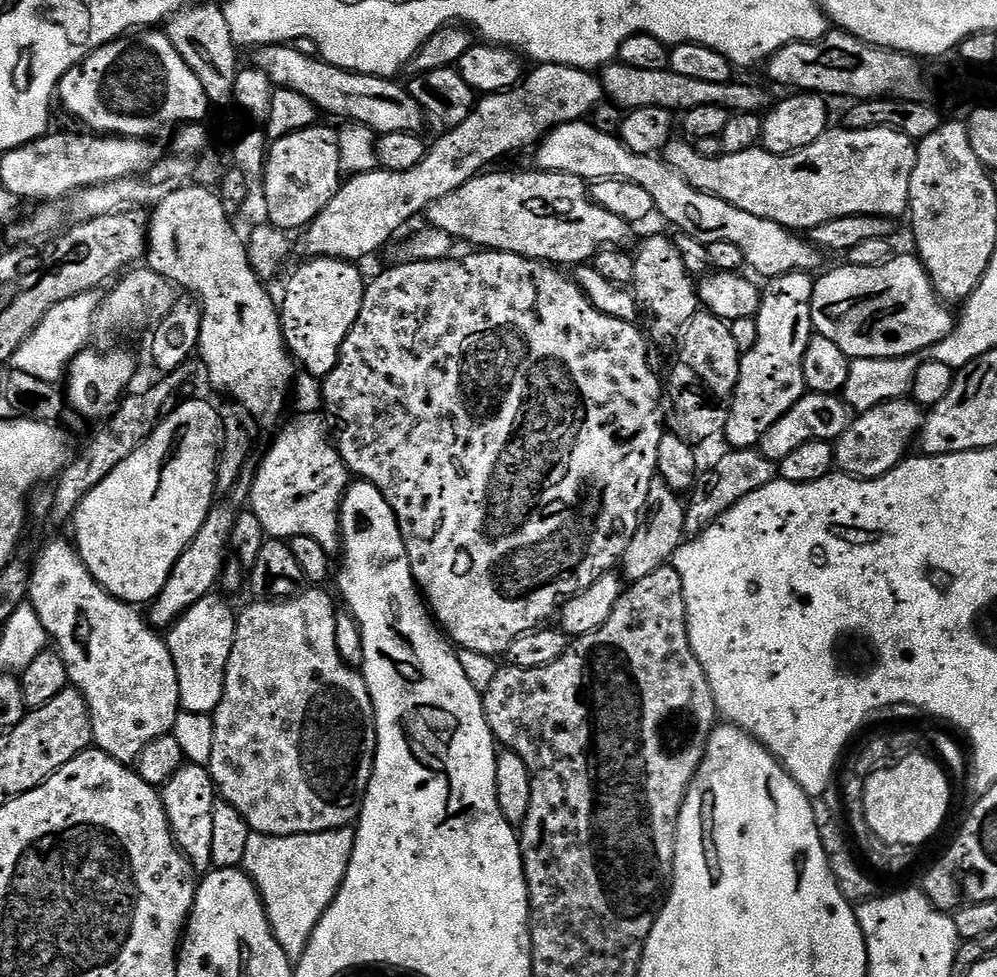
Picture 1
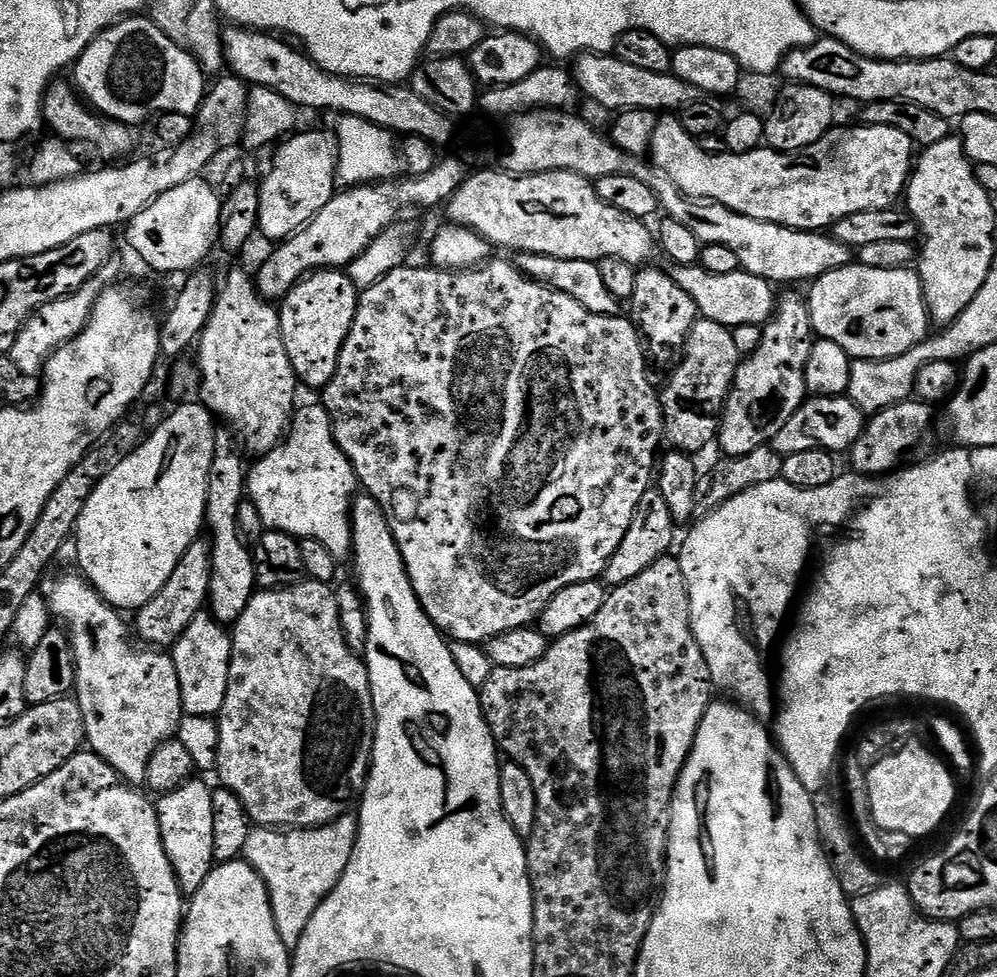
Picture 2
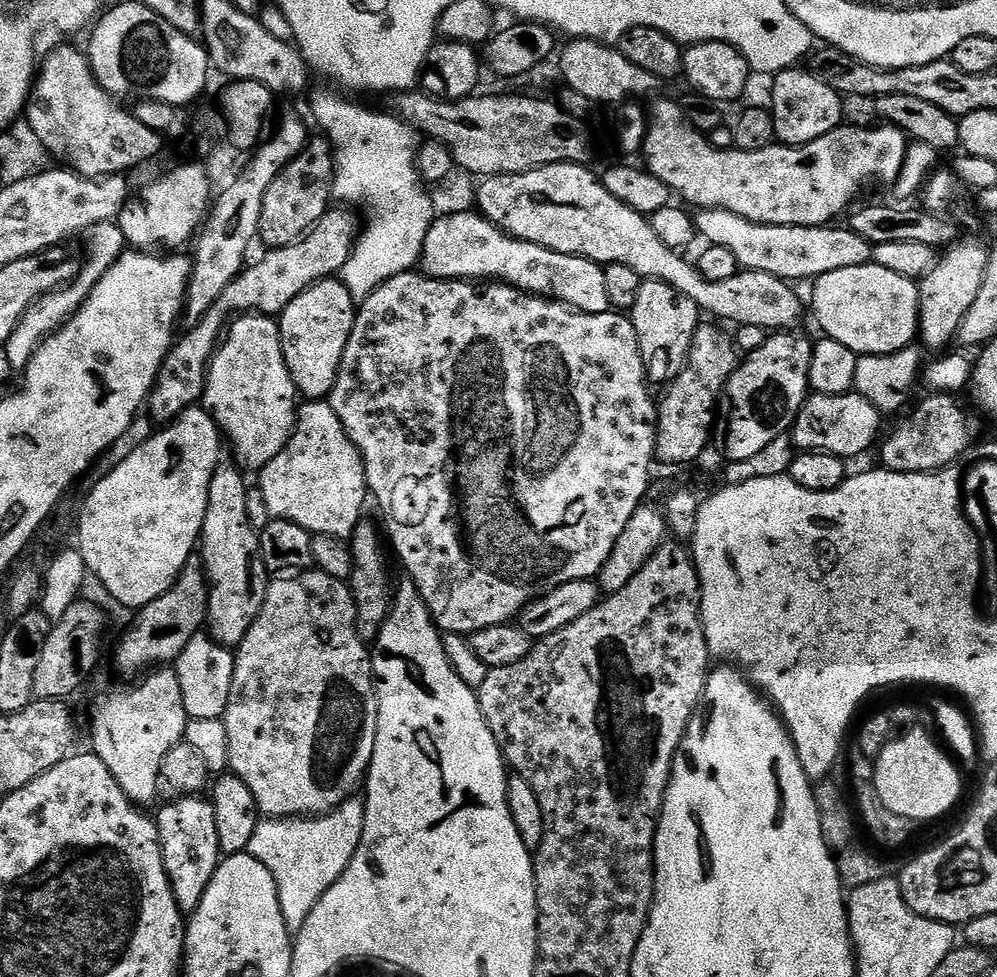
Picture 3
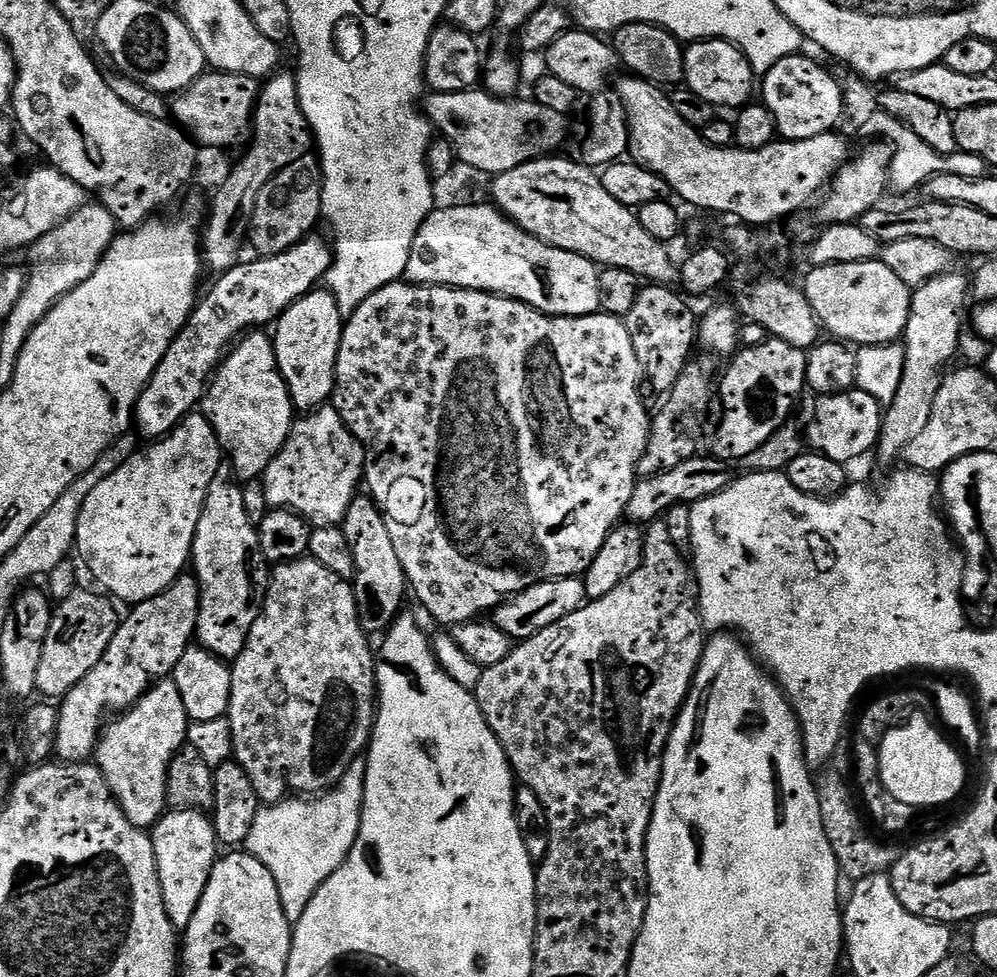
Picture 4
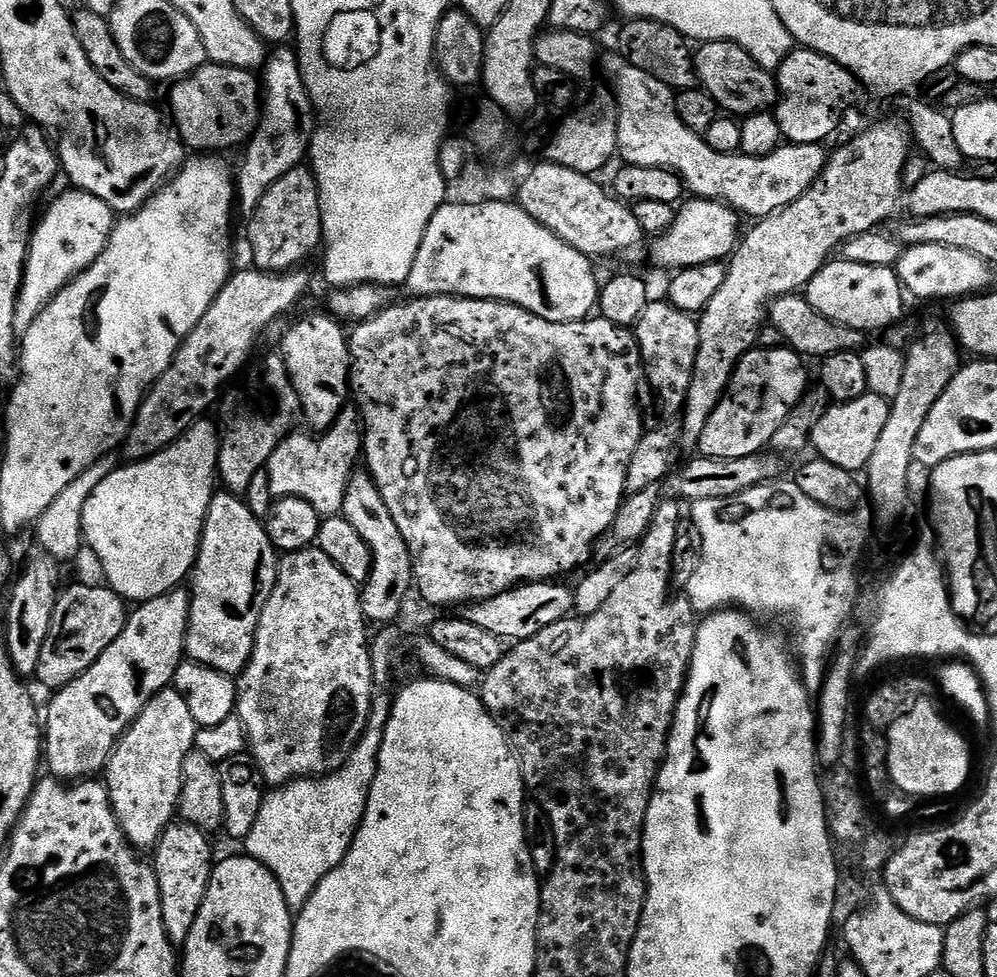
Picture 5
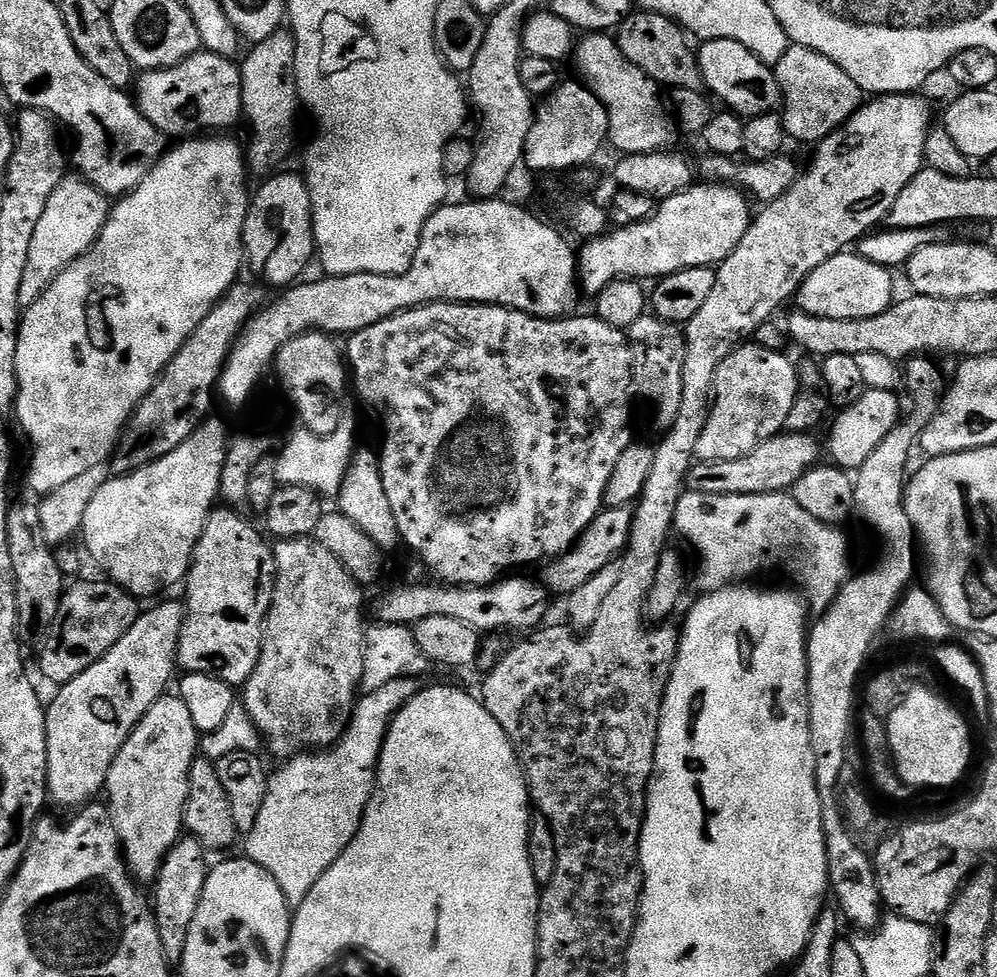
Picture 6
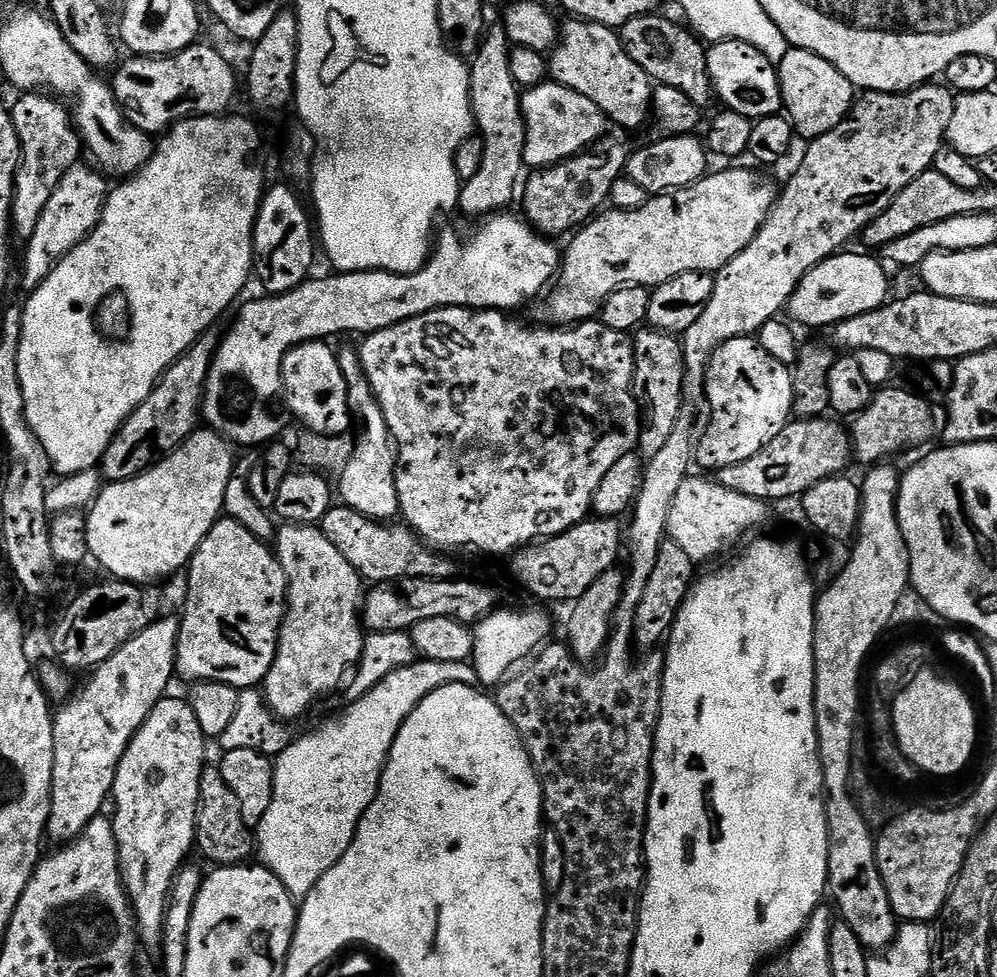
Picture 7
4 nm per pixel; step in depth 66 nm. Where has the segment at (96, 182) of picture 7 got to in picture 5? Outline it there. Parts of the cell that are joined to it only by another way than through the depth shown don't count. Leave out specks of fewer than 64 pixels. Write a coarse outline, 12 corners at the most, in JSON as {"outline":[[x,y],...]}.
{"outline":[[66,190],[33,227],[14,328],[24,335],[97,260],[116,213]]}

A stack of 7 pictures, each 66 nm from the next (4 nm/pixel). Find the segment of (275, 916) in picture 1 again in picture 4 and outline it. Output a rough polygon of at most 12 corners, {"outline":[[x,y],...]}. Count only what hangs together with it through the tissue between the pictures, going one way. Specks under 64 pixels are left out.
{"outline":[[365,767],[261,807],[246,850],[289,922],[358,838]]}

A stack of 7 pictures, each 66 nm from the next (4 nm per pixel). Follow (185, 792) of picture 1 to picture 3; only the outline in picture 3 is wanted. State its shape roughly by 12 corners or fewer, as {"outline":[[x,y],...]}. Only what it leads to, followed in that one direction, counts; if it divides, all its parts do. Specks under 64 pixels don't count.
{"outline":[[211,799],[154,819],[181,913],[198,910],[222,859]]}

